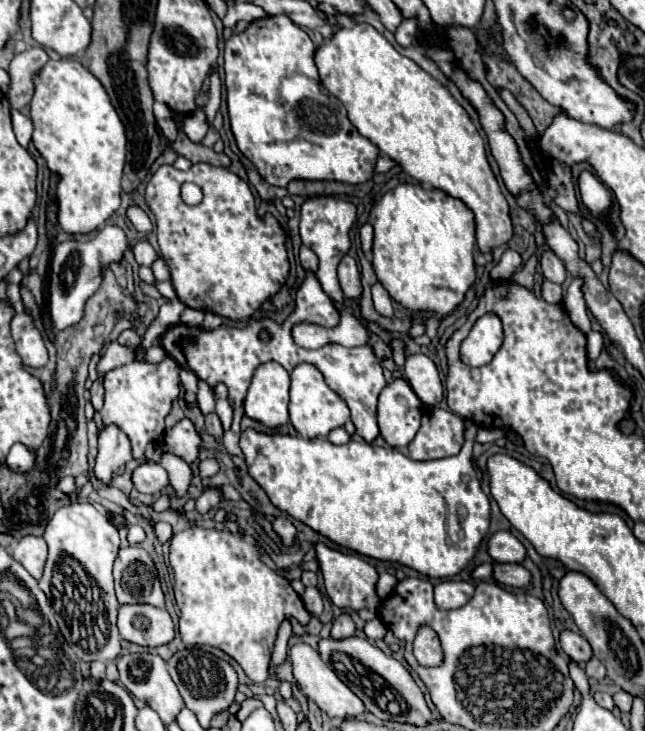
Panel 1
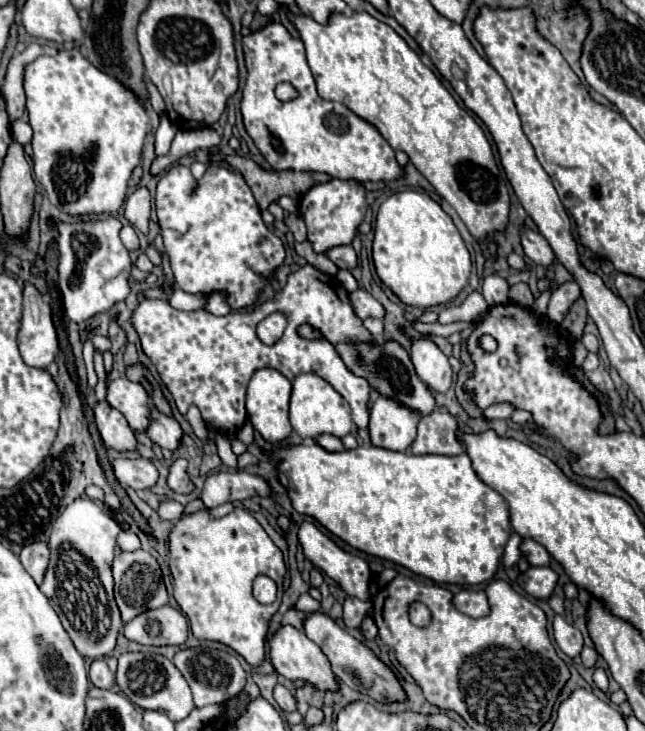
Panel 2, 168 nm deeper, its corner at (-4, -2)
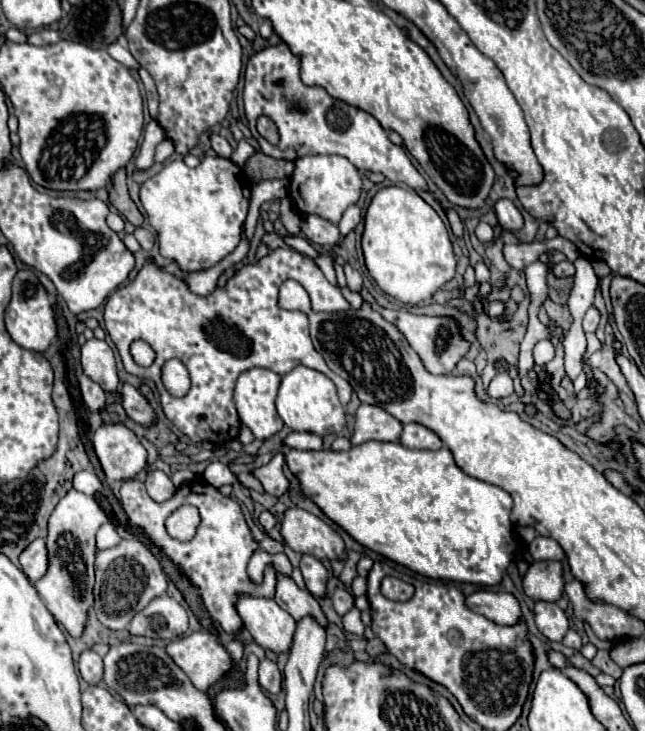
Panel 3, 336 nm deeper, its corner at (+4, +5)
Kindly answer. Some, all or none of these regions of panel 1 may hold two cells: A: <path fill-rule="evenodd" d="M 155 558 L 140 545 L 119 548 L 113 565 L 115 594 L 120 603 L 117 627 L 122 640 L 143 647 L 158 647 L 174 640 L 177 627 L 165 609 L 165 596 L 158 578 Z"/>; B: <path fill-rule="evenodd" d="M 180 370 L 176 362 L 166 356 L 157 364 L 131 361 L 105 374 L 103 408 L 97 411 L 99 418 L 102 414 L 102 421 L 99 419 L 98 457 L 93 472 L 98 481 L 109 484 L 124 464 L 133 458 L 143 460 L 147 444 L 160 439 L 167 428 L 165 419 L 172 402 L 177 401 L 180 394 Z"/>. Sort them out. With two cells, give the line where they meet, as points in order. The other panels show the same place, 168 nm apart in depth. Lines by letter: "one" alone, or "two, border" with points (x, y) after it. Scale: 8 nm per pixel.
A: two, border (120, 605), (148, 603), (164, 608)
B: two, border (100, 426), (115, 423), (127, 435), (133, 457)

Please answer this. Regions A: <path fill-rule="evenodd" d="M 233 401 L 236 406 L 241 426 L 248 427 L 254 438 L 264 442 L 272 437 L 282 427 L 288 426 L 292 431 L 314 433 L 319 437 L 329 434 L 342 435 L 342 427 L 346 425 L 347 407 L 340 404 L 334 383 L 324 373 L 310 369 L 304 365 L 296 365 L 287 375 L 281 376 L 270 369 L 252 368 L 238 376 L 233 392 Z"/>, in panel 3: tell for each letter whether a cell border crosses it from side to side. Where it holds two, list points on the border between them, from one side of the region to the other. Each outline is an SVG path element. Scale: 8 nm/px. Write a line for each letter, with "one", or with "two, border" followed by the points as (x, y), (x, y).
A: two, border (281, 376), (274, 405), (277, 414), (285, 424)

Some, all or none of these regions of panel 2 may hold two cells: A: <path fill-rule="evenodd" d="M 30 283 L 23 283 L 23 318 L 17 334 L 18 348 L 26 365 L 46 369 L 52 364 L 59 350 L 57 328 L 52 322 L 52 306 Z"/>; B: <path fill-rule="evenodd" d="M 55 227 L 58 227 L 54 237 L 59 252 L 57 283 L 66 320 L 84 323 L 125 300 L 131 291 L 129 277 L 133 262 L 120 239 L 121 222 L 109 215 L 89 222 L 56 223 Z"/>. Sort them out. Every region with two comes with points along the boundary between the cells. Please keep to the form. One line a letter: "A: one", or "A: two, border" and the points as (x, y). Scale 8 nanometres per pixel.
A: one
B: one

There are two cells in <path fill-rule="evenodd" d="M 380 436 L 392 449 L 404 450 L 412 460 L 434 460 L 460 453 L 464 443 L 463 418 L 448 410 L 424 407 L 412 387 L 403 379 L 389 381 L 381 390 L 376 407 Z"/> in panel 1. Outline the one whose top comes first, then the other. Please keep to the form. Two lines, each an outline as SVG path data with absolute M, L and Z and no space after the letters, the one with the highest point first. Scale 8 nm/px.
M403 379L389 381L376 407L380 436L392 449L406 451L421 425L423 402Z
M422 408L418 433L407 446L406 454L412 460L434 460L460 453L464 443L463 418L448 410Z

